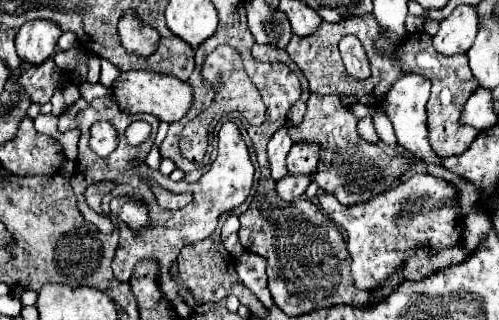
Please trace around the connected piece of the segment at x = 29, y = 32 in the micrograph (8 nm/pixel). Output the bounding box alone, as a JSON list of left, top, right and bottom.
[16,20,62,64]

